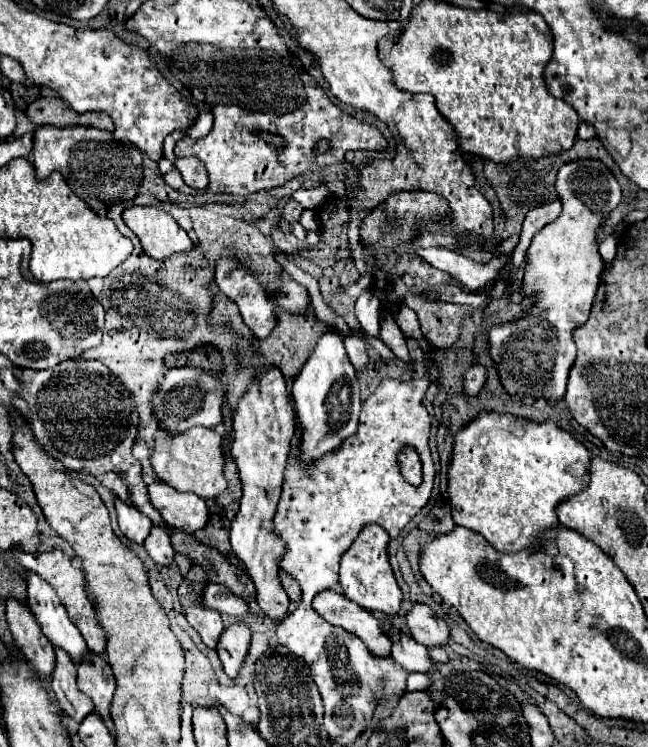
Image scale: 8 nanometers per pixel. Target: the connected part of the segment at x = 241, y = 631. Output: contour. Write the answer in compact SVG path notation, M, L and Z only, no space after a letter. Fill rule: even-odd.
M233 623L223 631L217 643L217 655L223 663L225 673L231 679L237 679L239 669L249 653L249 645L251 645L251 631L245 623Z

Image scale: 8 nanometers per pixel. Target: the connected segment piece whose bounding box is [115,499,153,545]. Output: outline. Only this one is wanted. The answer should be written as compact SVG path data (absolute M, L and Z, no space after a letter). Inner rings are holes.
M115 501L115 509L117 509L117 519L119 519L119 529L121 533L135 541L137 545L143 545L145 537L149 535L153 523L149 521L149 517L145 517L143 513L139 513L137 509L133 509L131 505L125 505L123 501Z

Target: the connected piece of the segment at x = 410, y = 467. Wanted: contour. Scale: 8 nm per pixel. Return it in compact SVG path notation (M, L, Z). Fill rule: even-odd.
M407 445L399 453L399 469L405 475L405 481L409 481L411 485L421 483L421 459L419 459L417 451L411 445Z

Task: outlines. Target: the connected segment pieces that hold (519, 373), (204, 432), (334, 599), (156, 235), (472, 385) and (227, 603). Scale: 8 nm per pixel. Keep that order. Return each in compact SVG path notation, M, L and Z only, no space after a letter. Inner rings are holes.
M579 159L573 163L565 163L557 175L557 193L563 203L563 213L553 223L545 225L533 237L527 249L521 291L525 293L525 297L533 299L533 307L521 319L493 325L489 329L489 355L495 361L501 385L509 395L519 395L521 399L543 397L545 401L563 401L567 375L575 359L575 343L571 333L577 325L583 325L589 319L591 303L603 273L603 261L597 251L597 233L601 231L601 219L605 215L605 209L615 209L621 201L621 189L613 173L601 161L595 159Z
M193 427L181 435L169 435L159 429L151 465L155 475L177 491L191 491L203 499L215 499L227 489L227 481L223 477L225 459L221 449L221 435L215 429Z
M323 591L313 599L313 607L329 623L355 633L375 657L391 655L391 639L383 633L381 621L367 609L353 605L353 601L349 601L345 595L337 591Z
M129 207L123 213L123 221L139 237L143 251L153 259L167 259L193 249L187 231L159 207Z
M471 365L463 375L465 395L477 395L483 385L485 385L485 369L481 365Z
M217 583L205 585L203 605L205 605L205 609L217 609L219 613L227 613L227 615L243 617L243 615L251 613L249 605L243 599L231 595L223 585L217 585Z

